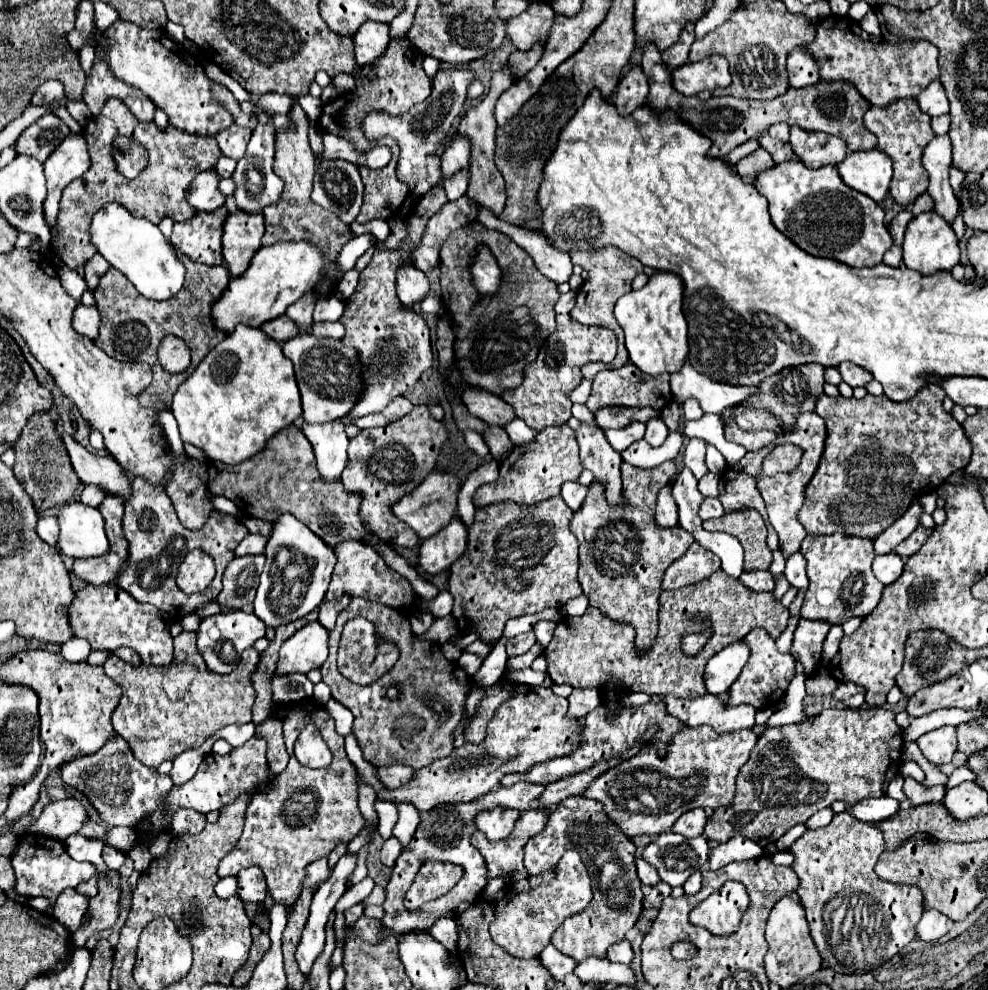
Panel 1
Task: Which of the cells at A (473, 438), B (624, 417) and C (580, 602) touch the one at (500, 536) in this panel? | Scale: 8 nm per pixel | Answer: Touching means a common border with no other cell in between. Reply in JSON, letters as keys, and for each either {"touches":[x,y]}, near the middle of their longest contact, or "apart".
{"A":"apart","B":"apart","C":{"touches":[571,597]}}

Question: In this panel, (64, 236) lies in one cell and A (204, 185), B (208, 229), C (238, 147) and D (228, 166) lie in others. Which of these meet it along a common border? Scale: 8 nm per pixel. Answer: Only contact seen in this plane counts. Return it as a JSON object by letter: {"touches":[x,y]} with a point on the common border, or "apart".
{"A":{"touches":[189,186]},"B":{"touches":[187,219]},"C":{"touches":[218,145]},"D":{"touches":[215,162]}}

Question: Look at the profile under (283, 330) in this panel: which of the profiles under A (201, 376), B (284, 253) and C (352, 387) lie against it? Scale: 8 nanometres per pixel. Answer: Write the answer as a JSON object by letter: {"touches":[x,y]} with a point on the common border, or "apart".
{"A":{"touches":[269,336]},"B":{"touches":[272,319]},"C":{"touches":[290,339]}}

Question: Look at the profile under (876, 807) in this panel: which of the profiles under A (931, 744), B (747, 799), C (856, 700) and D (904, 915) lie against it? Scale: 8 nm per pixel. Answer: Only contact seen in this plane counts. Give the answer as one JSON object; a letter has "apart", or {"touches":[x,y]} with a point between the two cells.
{"A":"apart","B":{"touches":[858,801]},"C":"apart","D":{"touches":[856,818]}}

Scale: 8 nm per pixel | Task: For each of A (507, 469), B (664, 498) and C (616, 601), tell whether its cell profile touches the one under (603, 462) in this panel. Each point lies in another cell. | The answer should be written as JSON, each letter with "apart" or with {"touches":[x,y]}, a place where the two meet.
{"A":{"touches":[578,450]},"B":"apart","C":{"touches":[622,490]}}

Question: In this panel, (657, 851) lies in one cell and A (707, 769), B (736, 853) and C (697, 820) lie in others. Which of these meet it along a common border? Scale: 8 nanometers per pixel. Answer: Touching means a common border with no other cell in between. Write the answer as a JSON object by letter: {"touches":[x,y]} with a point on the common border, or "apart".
{"A":{"touches":[662,833]},"B":{"touches":[708,858]},"C":{"touches":[684,835]}}

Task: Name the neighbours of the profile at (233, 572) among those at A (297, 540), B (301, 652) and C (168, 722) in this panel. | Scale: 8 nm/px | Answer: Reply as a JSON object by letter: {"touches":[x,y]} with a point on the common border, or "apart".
{"A":{"touches":[258,578]},"B":"apart","C":"apart"}

